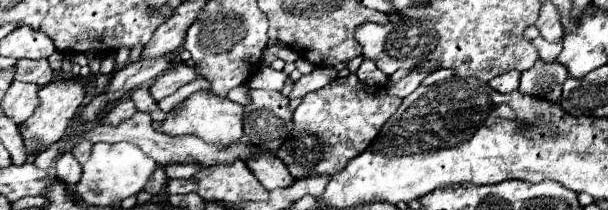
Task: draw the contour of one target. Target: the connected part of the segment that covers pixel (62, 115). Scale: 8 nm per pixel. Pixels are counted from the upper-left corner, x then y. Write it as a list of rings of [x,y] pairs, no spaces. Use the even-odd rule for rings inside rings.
[[[70,80],[50,82],[48,86],[40,88],[38,98],[40,98],[40,106],[36,108],[34,116],[28,118],[24,124],[20,124],[20,136],[22,136],[24,144],[28,146],[28,150],[48,148],[48,146],[52,146],[54,142],[58,142],[64,136],[70,118],[76,114],[78,106],[86,98],[86,86],[82,86],[80,82],[70,82]]]

